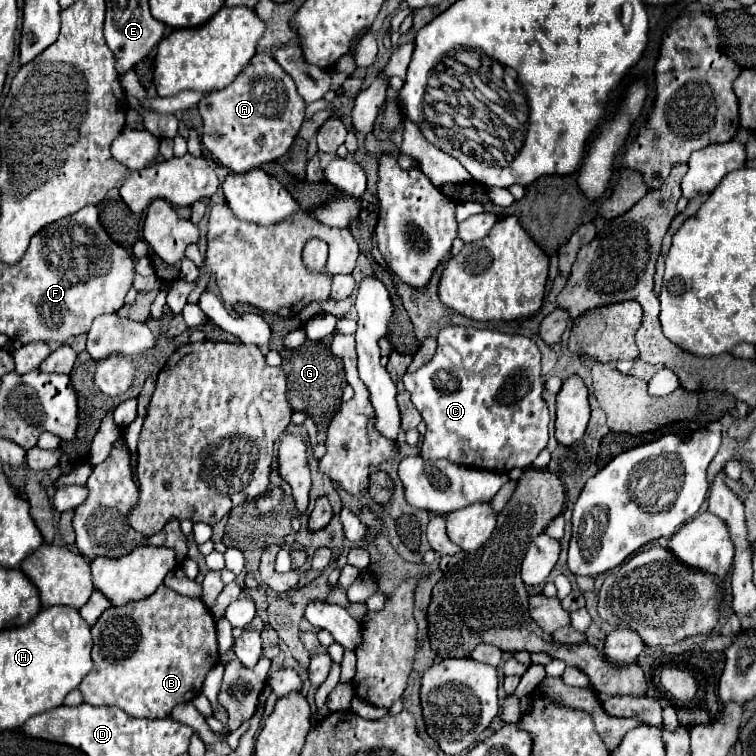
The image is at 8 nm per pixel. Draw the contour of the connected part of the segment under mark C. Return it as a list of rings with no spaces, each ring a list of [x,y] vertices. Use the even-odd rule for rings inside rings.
[[[446,326],[440,330],[438,334],[438,350],[436,356],[432,358],[430,364],[422,366],[418,372],[414,374],[404,374],[404,388],[410,392],[412,396],[412,404],[416,406],[416,410],[422,414],[424,422],[426,422],[426,434],[422,438],[422,448],[420,448],[420,456],[424,460],[448,460],[448,462],[456,462],[460,466],[470,466],[470,468],[478,468],[478,470],[490,470],[490,472],[502,472],[508,474],[510,470],[518,468],[530,468],[532,462],[536,460],[536,456],[546,448],[548,442],[548,406],[542,398],[542,390],[544,390],[544,380],[540,376],[540,350],[538,346],[526,338],[526,336],[516,336],[516,334],[502,334],[502,332],[494,332],[494,330],[478,330],[478,328],[462,328],[462,326]]]

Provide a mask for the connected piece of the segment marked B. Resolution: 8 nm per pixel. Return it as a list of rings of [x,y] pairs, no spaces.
[[[160,586],[148,598],[108,608],[92,626],[92,640],[94,668],[84,676],[84,680],[78,686],[78,690],[84,696],[84,702],[92,706],[118,706],[134,718],[166,718],[170,716],[176,704],[192,702],[200,694],[206,674],[220,660],[216,642],[216,620],[206,608],[206,604],[200,598],[182,596],[166,586]]]

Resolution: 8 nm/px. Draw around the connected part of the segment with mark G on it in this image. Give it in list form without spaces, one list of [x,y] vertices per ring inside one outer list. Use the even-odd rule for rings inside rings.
[[[240,306],[240,312],[258,312],[262,314],[262,318],[270,324],[272,328],[272,336],[270,336],[270,348],[278,350],[282,356],[282,370],[286,372],[286,380],[288,380],[288,404],[294,412],[306,412],[318,428],[318,444],[324,444],[326,440],[326,428],[328,422],[332,420],[334,412],[338,410],[340,402],[342,402],[342,390],[346,386],[346,378],[344,378],[344,370],[342,366],[338,366],[336,358],[332,356],[332,352],[328,350],[328,346],[324,342],[312,342],[306,340],[298,350],[286,350],[284,348],[284,336],[294,330],[300,328],[300,322],[296,322],[296,316],[292,318],[280,318],[268,312],[262,312],[254,306]]]

